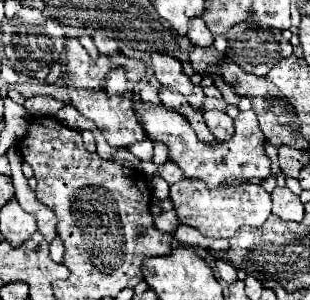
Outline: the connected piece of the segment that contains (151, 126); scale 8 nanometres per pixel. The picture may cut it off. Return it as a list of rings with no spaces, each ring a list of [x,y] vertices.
[[[117,68],[113,70],[107,80],[107,94],[127,94],[133,98],[133,106],[135,106],[135,112],[137,112],[137,118],[141,122],[141,126],[145,128],[147,136],[153,140],[153,142],[163,142],[169,146],[169,160],[175,162],[183,172],[185,176],[189,178],[199,178],[203,180],[207,186],[221,186],[227,178],[231,176],[237,176],[237,178],[267,178],[271,174],[271,160],[267,158],[265,154],[265,148],[263,148],[263,132],[257,124],[257,114],[253,110],[249,112],[239,112],[239,116],[235,118],[235,134],[231,140],[227,142],[217,142],[215,146],[207,146],[203,142],[197,140],[195,132],[191,130],[191,124],[177,112],[173,110],[167,110],[165,106],[149,106],[145,102],[141,102],[133,92],[125,92],[125,72],[123,68]]]

